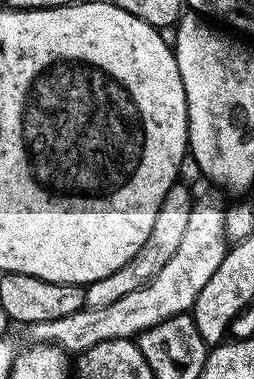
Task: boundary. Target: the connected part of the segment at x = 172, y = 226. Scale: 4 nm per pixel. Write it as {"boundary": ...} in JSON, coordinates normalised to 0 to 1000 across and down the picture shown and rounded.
{"boundary":[[[697,478],[650,509],[634,530],[634,551],[618,562],[618,583],[602,583],[602,607],[587,612],[587,625],[571,633],[571,646],[539,657],[539,668],[461,720],[429,720],[429,731],[398,731],[398,741],[366,741],[339,749],[343,807],[394,810],[398,805],[445,805],[445,794],[465,794],[472,784],[492,784],[539,763],[555,763],[575,747],[591,747],[634,710],[650,710],[650,697],[697,668],[701,652],[728,617],[728,604],[744,596],[744,567],[760,544],[752,525],[756,496],[720,480]]]}

